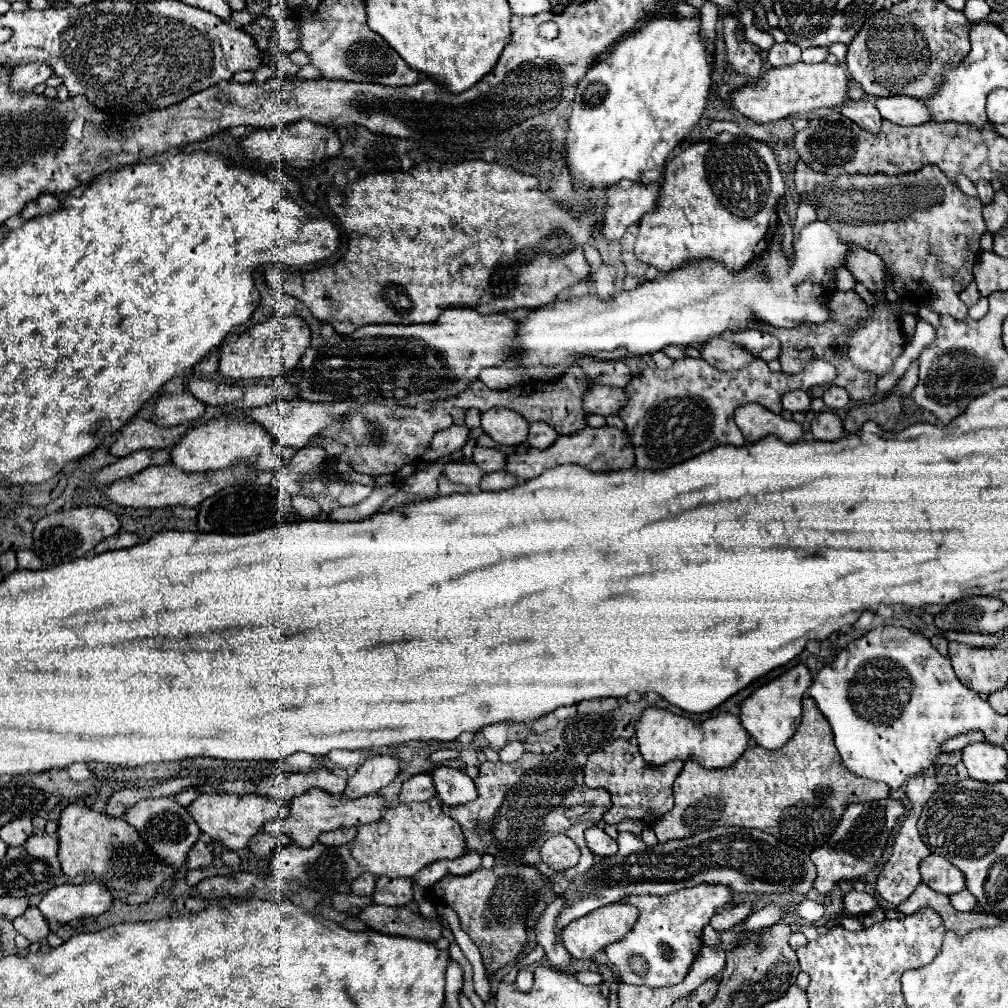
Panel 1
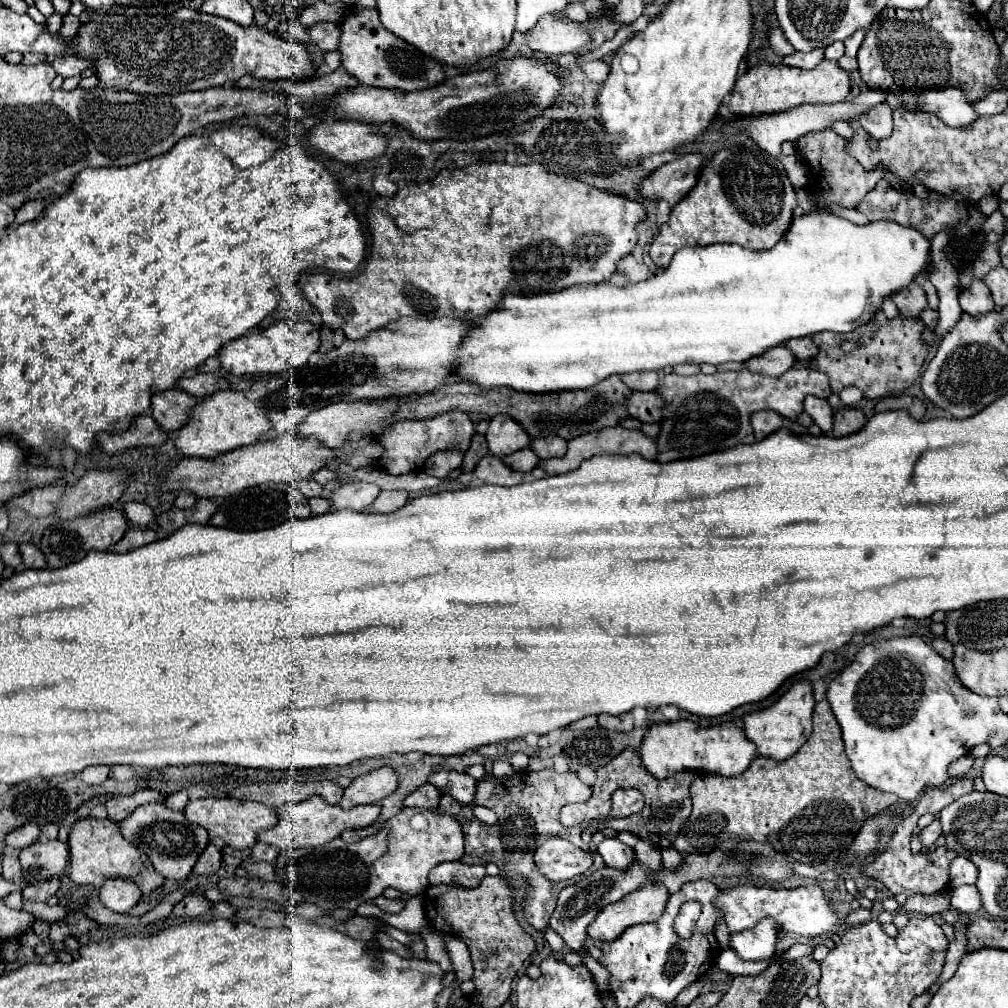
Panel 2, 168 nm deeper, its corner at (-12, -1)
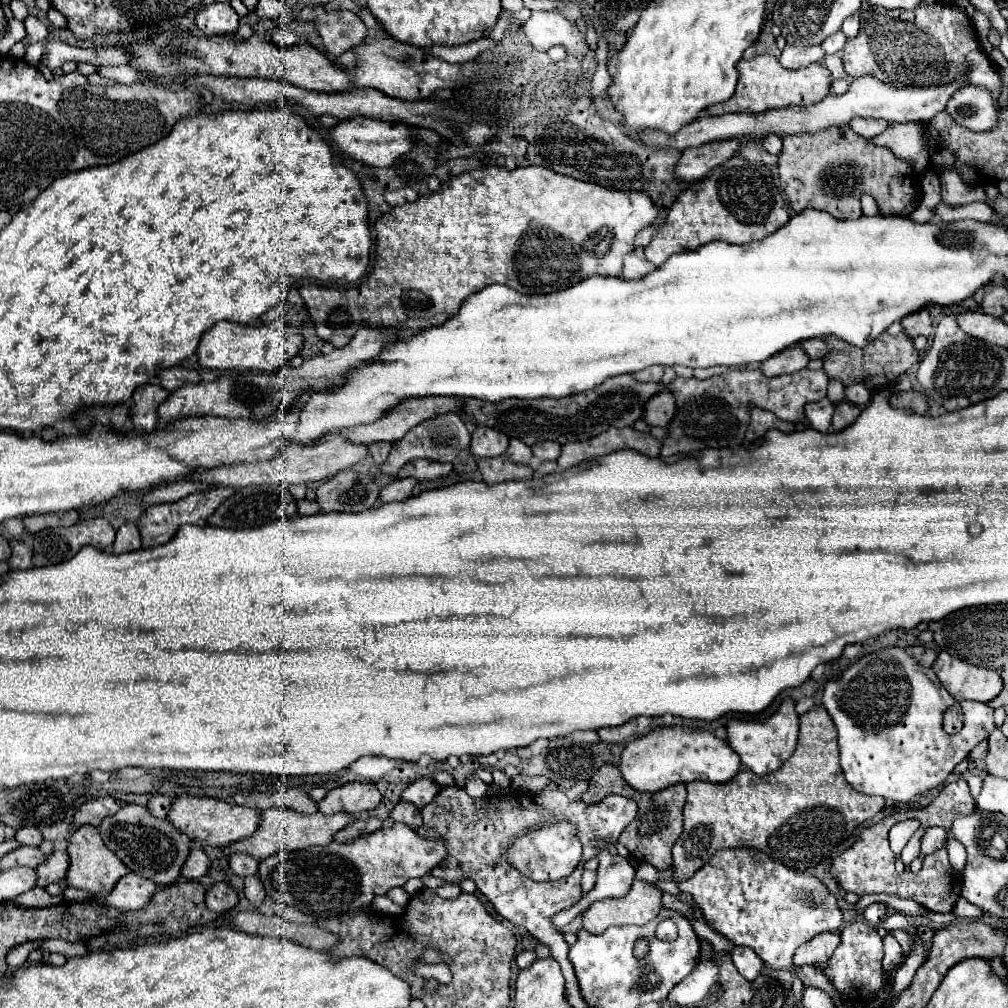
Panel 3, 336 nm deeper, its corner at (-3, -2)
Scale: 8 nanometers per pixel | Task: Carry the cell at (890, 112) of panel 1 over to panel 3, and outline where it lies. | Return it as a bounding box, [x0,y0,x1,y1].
[946,84,1000,130]

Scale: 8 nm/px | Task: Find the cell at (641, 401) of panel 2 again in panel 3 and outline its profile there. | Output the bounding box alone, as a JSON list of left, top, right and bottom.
[644,390,676,428]

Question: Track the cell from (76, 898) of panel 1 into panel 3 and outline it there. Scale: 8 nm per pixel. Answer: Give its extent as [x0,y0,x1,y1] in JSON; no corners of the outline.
[96,874,156,910]

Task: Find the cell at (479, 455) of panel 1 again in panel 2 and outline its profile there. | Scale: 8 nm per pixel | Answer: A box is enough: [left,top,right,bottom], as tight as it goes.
[503,447,539,473]

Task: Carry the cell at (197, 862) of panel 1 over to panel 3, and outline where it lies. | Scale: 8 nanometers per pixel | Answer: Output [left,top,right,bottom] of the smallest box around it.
[182,848,210,880]

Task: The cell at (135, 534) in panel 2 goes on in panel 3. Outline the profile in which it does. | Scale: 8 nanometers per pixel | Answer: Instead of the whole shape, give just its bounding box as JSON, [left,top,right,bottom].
[112,522,142,554]

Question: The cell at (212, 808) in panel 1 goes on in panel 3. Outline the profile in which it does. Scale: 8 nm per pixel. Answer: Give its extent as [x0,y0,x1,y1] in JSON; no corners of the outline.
[168,796,260,846]

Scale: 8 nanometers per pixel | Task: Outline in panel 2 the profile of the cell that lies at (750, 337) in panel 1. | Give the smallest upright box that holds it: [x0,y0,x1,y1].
[785,337,817,359]

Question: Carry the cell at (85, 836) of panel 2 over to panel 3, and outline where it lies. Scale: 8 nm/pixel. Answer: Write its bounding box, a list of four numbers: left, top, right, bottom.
[66,826,128,896]

